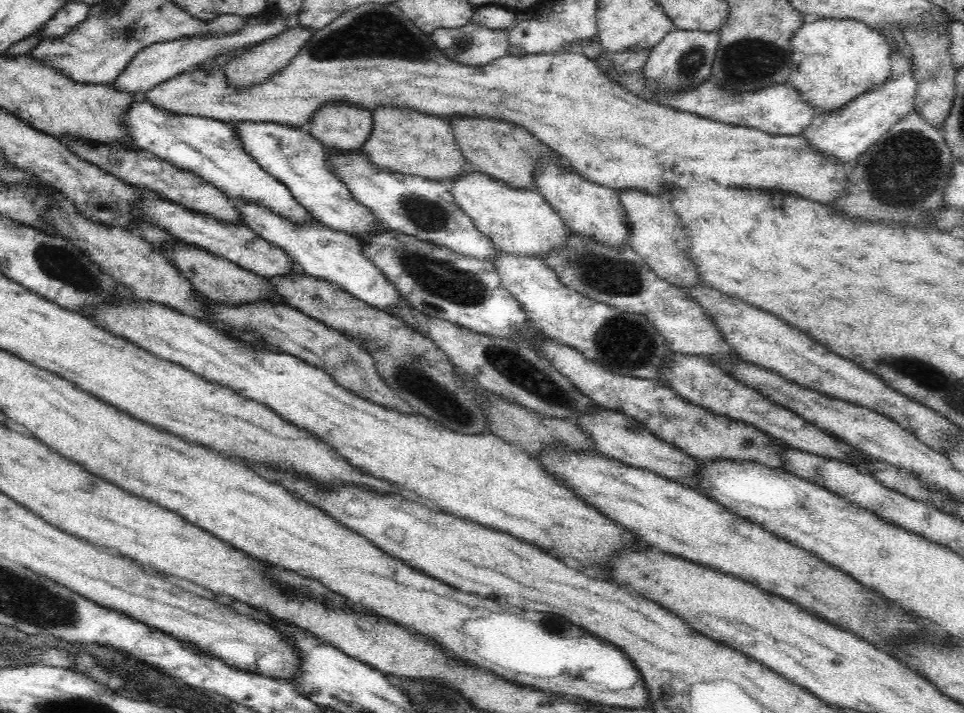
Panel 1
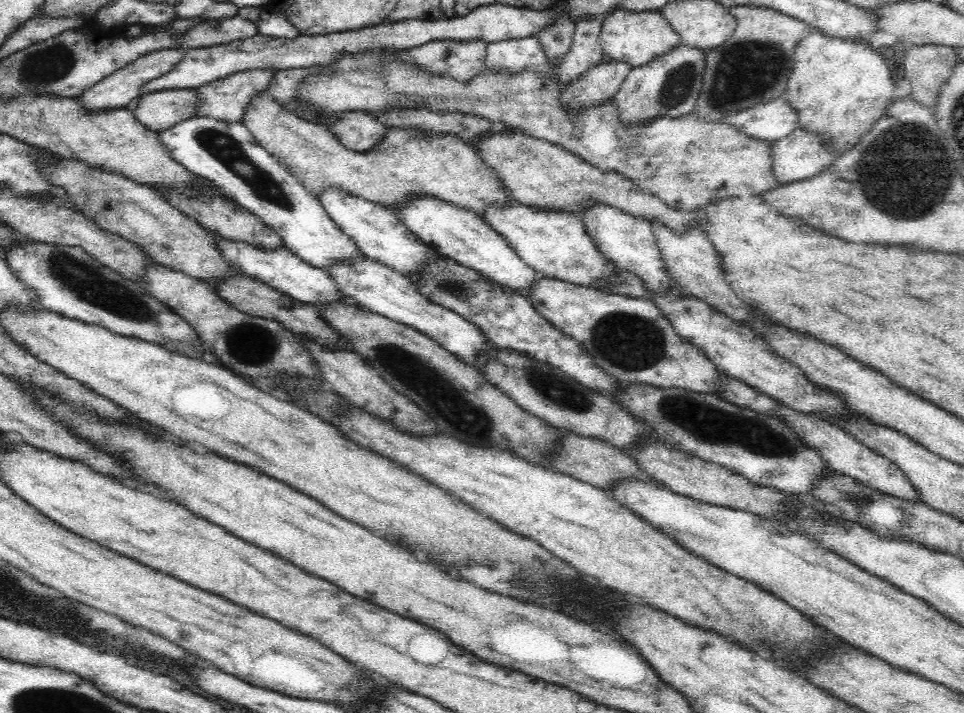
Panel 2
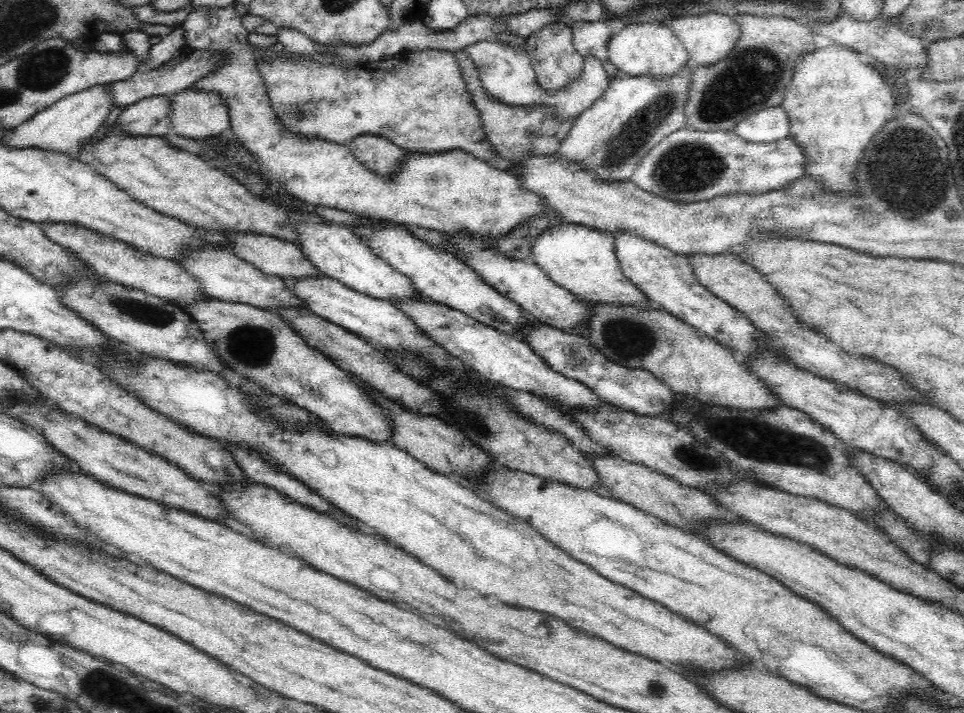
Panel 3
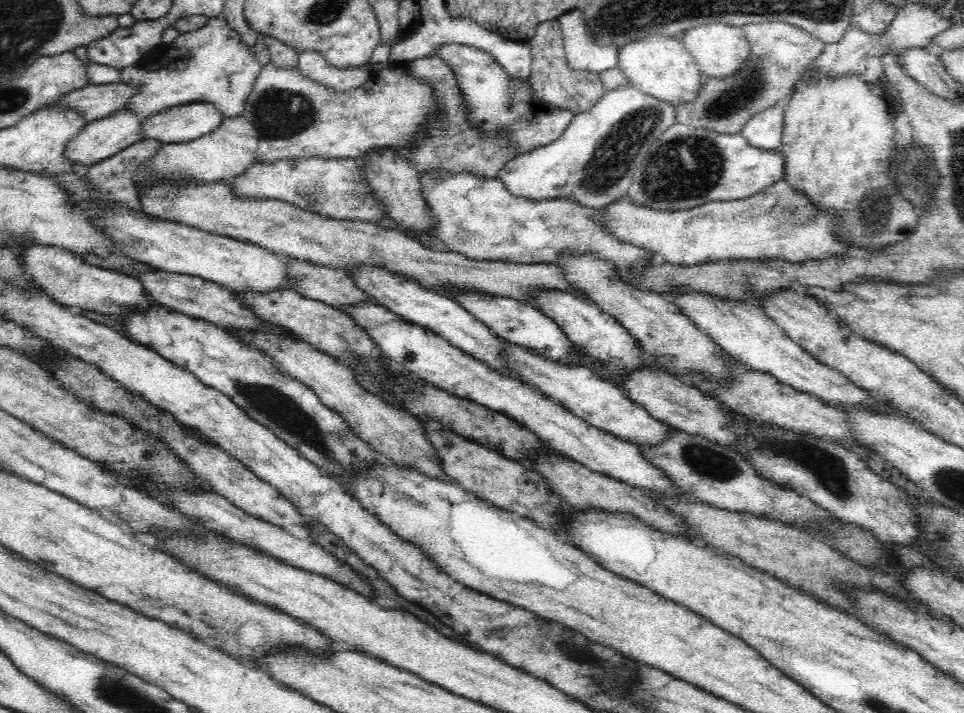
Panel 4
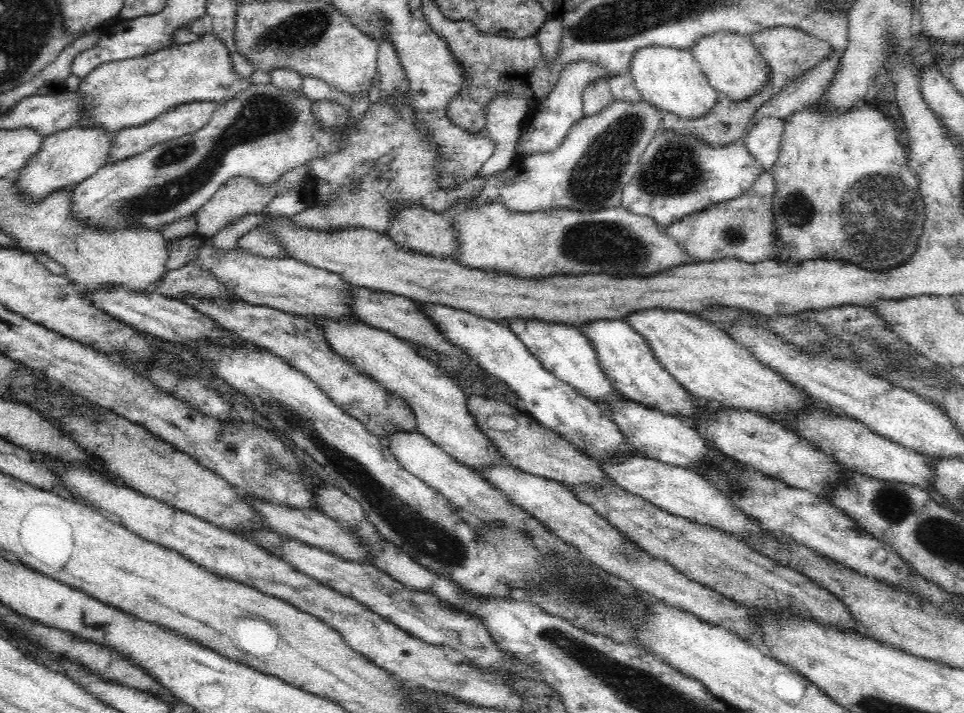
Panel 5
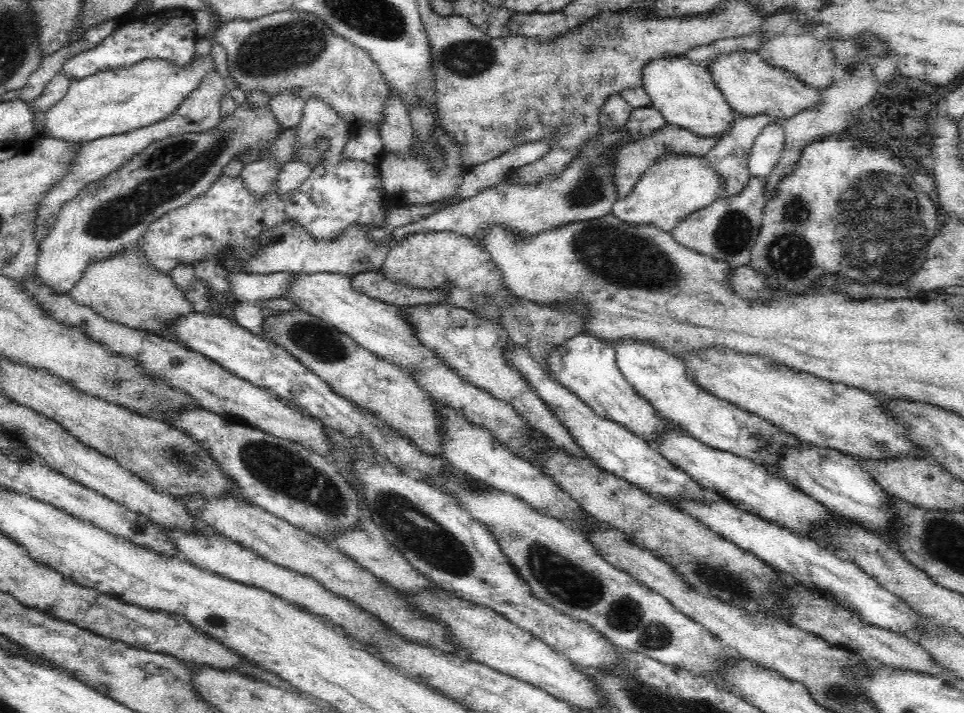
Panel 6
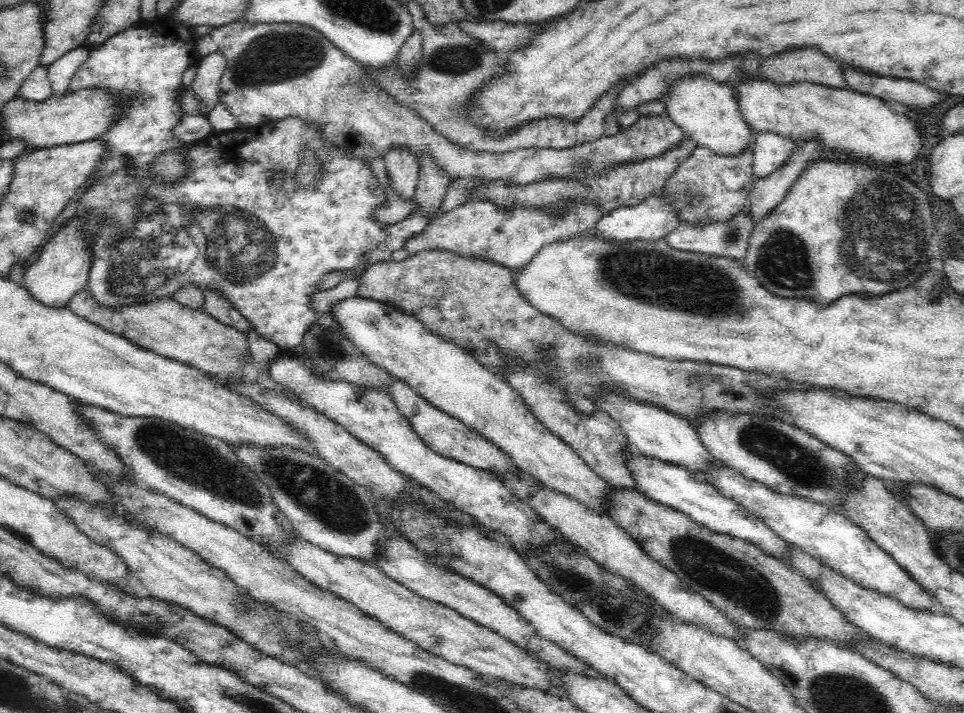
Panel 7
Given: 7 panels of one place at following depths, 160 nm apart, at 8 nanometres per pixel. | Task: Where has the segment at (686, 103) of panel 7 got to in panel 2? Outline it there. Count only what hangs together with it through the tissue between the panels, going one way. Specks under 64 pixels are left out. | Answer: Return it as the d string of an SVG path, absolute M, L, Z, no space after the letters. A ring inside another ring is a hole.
M612 8L610 14L604 16L600 28L600 44L604 53L614 60L623 60L630 66L642 66L666 52L670 52L681 42L680 35L663 17L659 10L624 10Z

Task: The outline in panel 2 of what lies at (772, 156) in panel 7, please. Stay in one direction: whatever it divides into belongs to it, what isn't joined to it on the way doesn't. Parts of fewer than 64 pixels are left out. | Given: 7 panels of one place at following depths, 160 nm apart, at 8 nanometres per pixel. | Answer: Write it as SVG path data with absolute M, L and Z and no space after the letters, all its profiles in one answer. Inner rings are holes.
M785 95L729 113L724 121L750 138L770 142L782 140L799 128L798 111L790 106Z

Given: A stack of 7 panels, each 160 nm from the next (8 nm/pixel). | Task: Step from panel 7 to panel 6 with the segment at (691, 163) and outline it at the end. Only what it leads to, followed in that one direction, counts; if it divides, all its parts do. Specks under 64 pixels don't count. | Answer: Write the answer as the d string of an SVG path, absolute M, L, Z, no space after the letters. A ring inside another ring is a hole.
M735 113L734 124L728 133L718 141L718 144L706 154L703 158L707 162L707 166L711 166L716 173L724 179L724 191L726 191L722 198L728 198L728 196L736 196L743 192L743 189L747 186L749 179L751 178L748 170L747 160L749 158L749 151L753 147L753 143L757 136L763 131L763 129L770 123L780 124L784 119L778 119L778 116L757 115L757 116L743 116Z

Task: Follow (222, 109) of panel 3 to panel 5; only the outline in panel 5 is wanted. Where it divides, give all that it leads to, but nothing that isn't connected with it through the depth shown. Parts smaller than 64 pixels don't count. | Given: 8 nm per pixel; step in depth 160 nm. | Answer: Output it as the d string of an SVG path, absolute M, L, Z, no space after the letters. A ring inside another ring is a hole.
M191 102L185 105L175 106L143 126L124 128L116 132L116 136L112 140L112 148L110 148L110 156L108 156L107 162L112 163L131 158L136 154L141 154L146 150L152 149L152 146L196 133L208 124L217 107L218 104L211 102Z

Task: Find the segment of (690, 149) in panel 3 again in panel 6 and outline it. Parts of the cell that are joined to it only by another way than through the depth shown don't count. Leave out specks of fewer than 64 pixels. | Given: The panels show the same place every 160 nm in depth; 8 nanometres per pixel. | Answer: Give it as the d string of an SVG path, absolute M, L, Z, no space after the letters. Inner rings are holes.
M665 153L646 168L643 176L636 182L633 192L619 198L612 207L611 214L627 224L652 224L664 232L670 232L688 214L710 206L722 199L724 179L707 166L704 157Z

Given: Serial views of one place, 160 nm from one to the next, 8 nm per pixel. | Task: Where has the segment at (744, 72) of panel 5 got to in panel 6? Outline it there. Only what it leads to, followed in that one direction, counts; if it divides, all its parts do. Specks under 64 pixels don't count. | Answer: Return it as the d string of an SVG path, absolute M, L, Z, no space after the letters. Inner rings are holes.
M742 50L718 54L710 64L708 72L712 83L722 92L722 96L734 113L743 116L770 115L788 120L805 109L812 109L820 102L818 88L808 87L796 79L792 73L772 66L756 50Z

